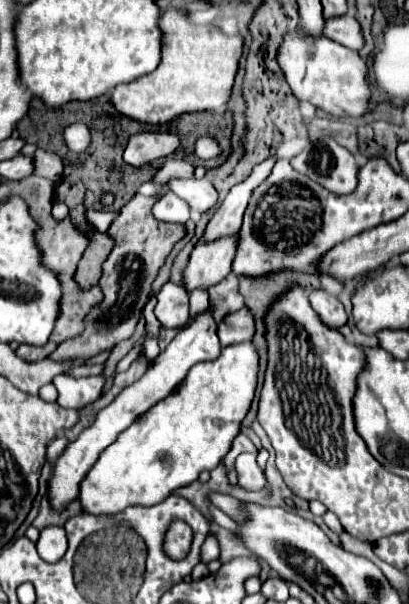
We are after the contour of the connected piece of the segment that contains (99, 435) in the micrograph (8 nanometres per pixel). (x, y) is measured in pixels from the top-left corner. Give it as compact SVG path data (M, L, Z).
M207 309L203 315L195 317L187 327L183 327L177 337L167 345L165 351L157 355L155 361L149 363L145 375L133 383L131 387L125 387L111 405L101 409L97 413L97 419L91 427L87 427L75 441L71 441L65 451L57 457L53 465L53 473L49 477L49 503L55 511L65 511L71 501L79 497L79 483L87 475L87 471L95 465L101 451L107 449L121 431L125 431L137 417L141 417L147 409L151 409L157 401L165 399L187 375L187 371L201 361L213 361L219 357L219 339L217 339L217 323L211 317L211 311Z

